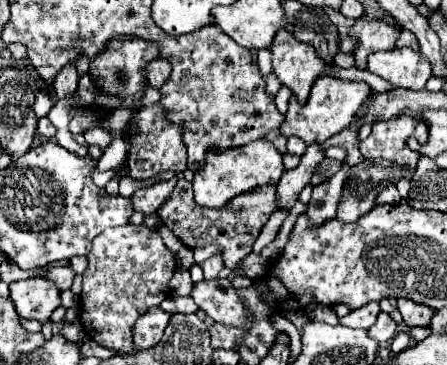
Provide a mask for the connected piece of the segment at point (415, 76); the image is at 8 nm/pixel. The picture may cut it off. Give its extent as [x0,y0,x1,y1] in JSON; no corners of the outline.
[367,48,431,90]

